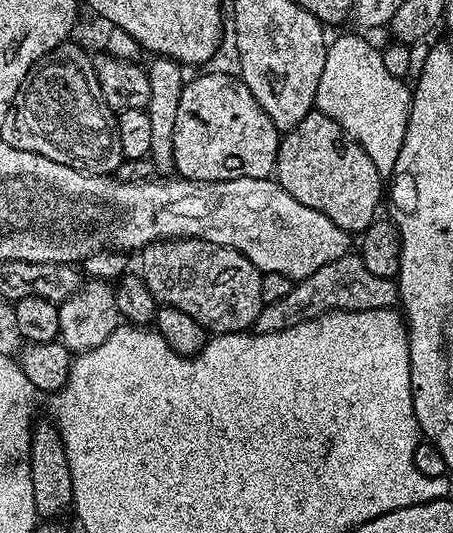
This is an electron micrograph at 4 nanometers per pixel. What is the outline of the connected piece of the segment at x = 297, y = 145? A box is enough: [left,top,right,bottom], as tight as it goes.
[273,110,385,234]

